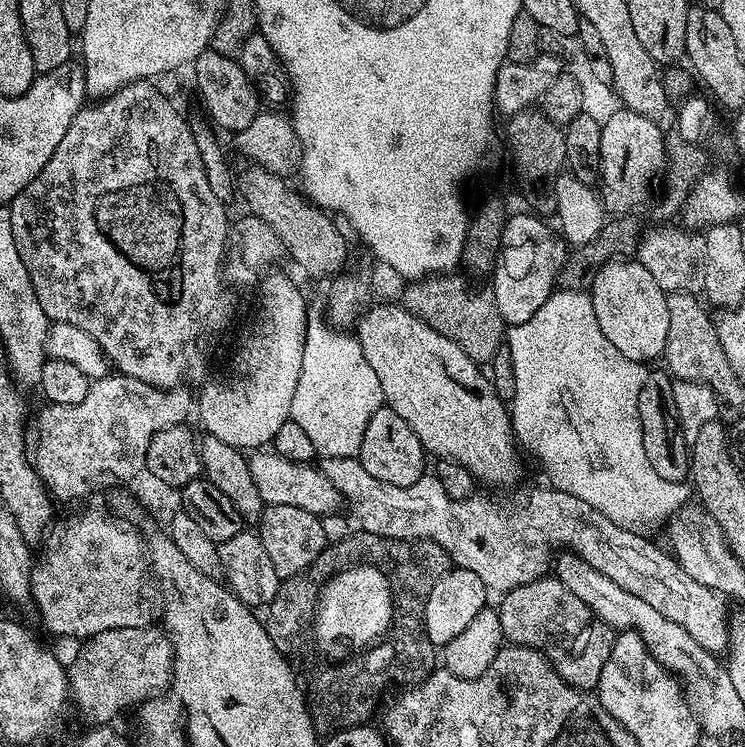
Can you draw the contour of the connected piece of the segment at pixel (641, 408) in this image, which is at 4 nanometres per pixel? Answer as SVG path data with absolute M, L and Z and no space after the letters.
M649 371L642 382L642 390L638 390L638 418L642 422L642 446L646 446L646 458L650 458L650 466L662 474L662 478L670 478L670 482L684 482L690 476L690 444L685 440L680 429L680 419L676 417L674 406L674 380L667 371Z

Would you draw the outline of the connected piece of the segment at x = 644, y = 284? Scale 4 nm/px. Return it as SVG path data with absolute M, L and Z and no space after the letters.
M613 258L608 263L601 266L600 272L594 278L590 289L592 305L598 318L598 326L602 326L602 334L614 342L614 346L622 354L626 354L631 360L649 362L657 356L663 357L666 346L666 334L670 328L670 314L668 313L668 299L665 292L654 282L654 277L646 266L642 266L639 259Z

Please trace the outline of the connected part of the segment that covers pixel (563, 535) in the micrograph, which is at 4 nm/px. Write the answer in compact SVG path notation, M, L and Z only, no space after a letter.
M329 456L323 461L322 464L326 478L330 478L330 482L334 482L334 486L338 486L341 497L345 501L348 500L352 503L352 508L356 511L356 516L361 520L362 528L369 531L370 534L384 535L387 539L394 540L433 540L440 546L444 547L449 555L452 557L452 563L457 568L469 568L474 570L474 574L478 574L478 578L482 578L482 582L488 588L489 593L503 594L509 592L511 588L517 588L522 586L526 582L534 582L541 579L549 571L550 557L553 555L552 543L564 544L565 549L576 552L591 566L600 570L602 574L606 574L608 578L611 578L618 585L622 586L625 590L630 590L635 597L642 598L647 605L654 606L655 610L663 614L664 617L672 620L672 622L678 623L684 630L690 633L690 637L694 638L700 646L704 646L706 650L715 654L727 653L729 649L729 617L724 617L724 604L720 593L712 591L712 589L702 586L702 582L694 582L694 578L690 578L690 574L686 574L686 570L682 570L682 566L676 561L676 557L672 555L671 551L659 548L652 540L647 540L647 535L632 532L628 528L618 526L614 522L610 522L610 518L606 518L606 514L602 514L598 510L594 510L594 506L590 506L590 502L582 502L582 498L574 498L574 494L566 494L565 492L559 492L557 488L551 486L545 486L545 488L532 488L529 492L520 492L513 500L512 505L509 508L503 508L496 500L491 500L488 496L480 496L481 494L473 494L464 500L457 500L446 494L446 490L442 488L442 482L435 478L429 479L427 482L421 483L415 488L403 488L402 486L390 486L386 482L382 482L374 478L374 474L370 474L370 470L366 470L366 466L362 466L362 462L356 456Z

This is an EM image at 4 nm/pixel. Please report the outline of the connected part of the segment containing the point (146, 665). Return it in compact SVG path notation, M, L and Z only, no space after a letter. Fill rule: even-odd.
M149 626L123 631L119 636L121 636L121 643L118 648L116 648L116 638L118 638L116 632L99 632L85 637L79 643L81 646L71 664L69 662L67 665L69 699L72 704L74 702L79 712L86 718L87 725L113 725L124 708L132 705L135 707L145 702L145 700L163 695L171 687L172 669L175 666L175 648L172 646L172 639L167 631L158 626ZM135 659L135 674L126 674L126 665Z

